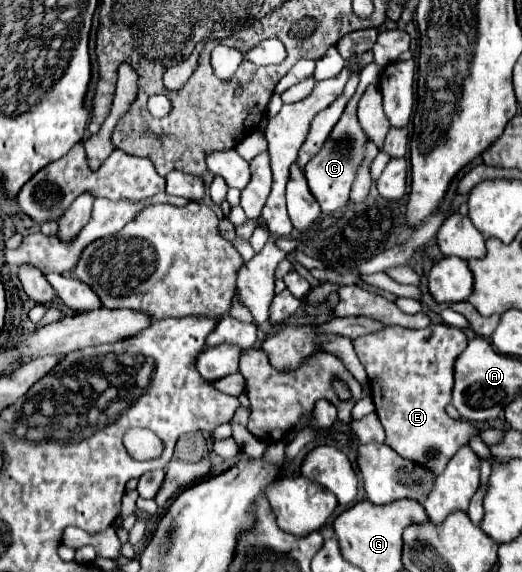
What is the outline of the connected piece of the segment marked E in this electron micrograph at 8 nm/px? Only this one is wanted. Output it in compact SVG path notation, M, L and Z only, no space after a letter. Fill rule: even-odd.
M429 324L421 330L409 330L403 326L387 326L381 332L359 336L353 340L357 358L367 370L371 396L375 402L375 410L379 414L379 420L385 428L385 444L391 446L399 456L411 458L417 464L423 464L425 468L433 470L435 474L441 474L451 460L451 456L469 442L469 438L477 432L467 420L453 420L447 416L445 408L451 402L451 390L453 390L453 366L455 358L467 348L467 334L459 328L447 326L447 324Z

